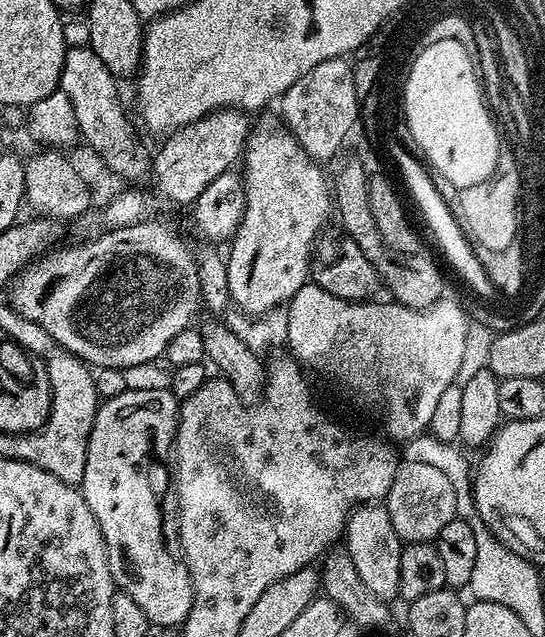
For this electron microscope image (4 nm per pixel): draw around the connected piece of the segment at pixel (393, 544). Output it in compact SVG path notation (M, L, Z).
M365 504L357 506L348 516L346 527L346 549L357 568L362 583L369 592L378 599L391 600L400 592L400 569L402 543L398 532L394 532L394 524L390 524L387 505Z

